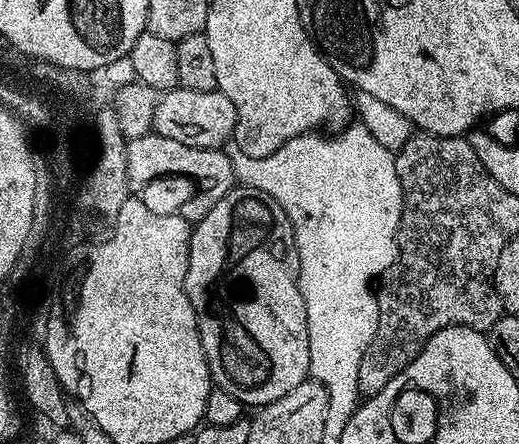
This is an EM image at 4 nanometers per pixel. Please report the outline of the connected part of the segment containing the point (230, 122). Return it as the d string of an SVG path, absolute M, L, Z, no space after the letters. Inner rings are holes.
M173 88L162 93L153 114L154 131L158 136L173 138L184 146L198 148L223 148L234 137L237 110L229 98L218 90L193 90ZM227 140L227 142L226 142Z

